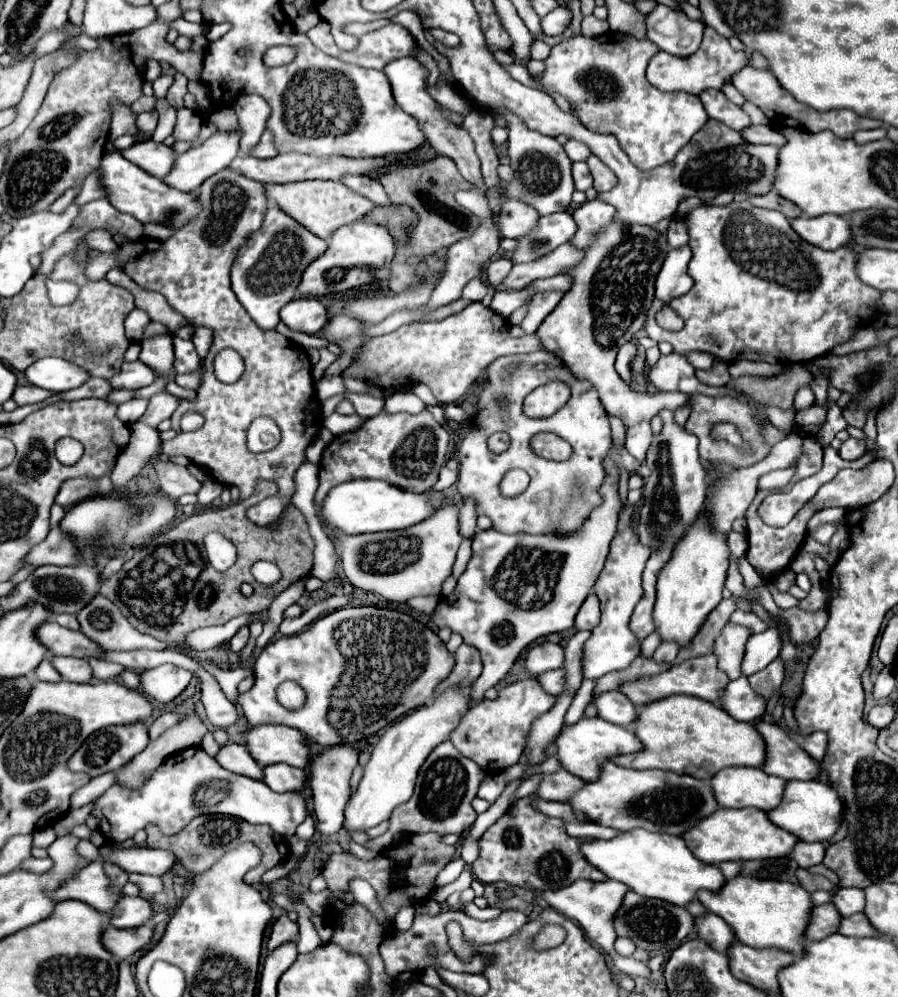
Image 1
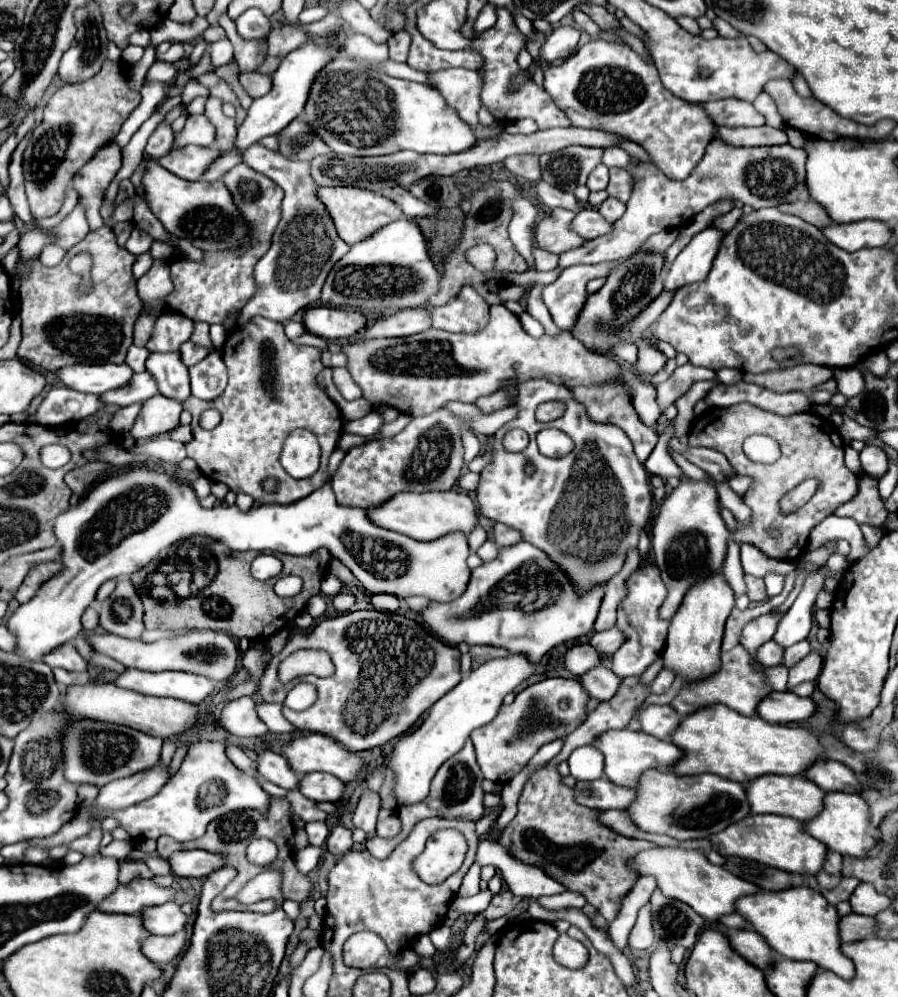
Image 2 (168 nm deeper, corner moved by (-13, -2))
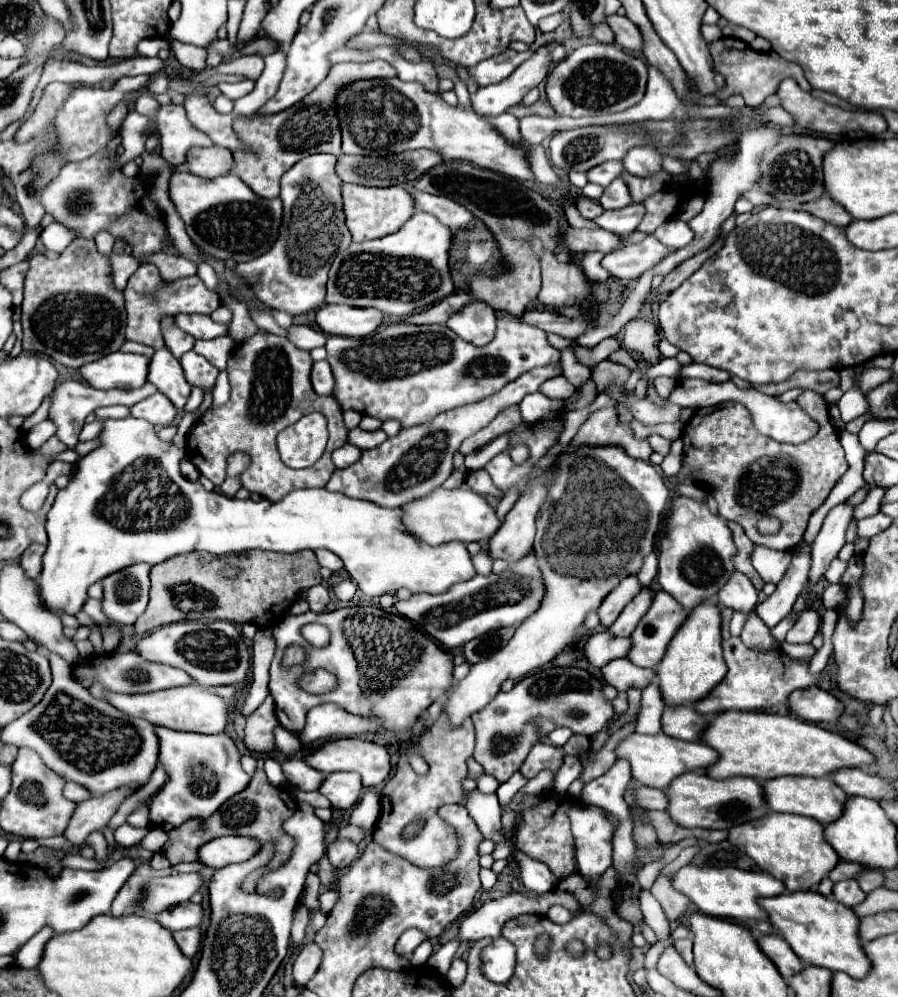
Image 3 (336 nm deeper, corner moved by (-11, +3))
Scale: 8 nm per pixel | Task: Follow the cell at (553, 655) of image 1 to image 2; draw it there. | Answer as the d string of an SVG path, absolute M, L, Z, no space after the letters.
M580 644L580 646L572 646L566 654L564 654L564 666L568 672L580 676L586 670L592 670L594 664L598 662L598 652L590 646L590 644Z

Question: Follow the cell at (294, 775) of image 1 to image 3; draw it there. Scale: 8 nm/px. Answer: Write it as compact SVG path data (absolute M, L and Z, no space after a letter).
M332 773L318 791L330 799L332 807L350 809L358 803L364 785L358 773Z

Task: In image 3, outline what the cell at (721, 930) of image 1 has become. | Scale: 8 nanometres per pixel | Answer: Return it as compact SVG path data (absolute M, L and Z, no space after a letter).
M762 935L762 937L758 937L758 943L760 943L762 951L774 961L774 965L778 967L778 971L784 979L790 979L792 975L796 975L804 969L802 959L796 957L792 947L780 935Z

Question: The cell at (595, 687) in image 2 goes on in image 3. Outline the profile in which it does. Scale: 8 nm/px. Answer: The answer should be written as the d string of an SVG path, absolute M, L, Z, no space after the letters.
M626 657L610 661L606 667L602 667L602 673L604 673L604 681L608 685L614 685L618 691L628 691L632 687L644 689L656 675L654 669L638 667Z

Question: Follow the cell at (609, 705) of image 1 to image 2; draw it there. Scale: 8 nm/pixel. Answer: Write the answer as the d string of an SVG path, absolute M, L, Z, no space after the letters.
M640 706L636 710L636 716L640 720L640 726L642 726L642 732L650 734L650 736L656 736L660 740L666 740L670 738L672 730L676 730L678 722L680 722L680 716L670 708L670 706Z

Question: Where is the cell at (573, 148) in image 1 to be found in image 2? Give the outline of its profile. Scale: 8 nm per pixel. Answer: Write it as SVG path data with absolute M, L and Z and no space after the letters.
M604 148L602 164L606 164L608 168L612 168L612 166L626 168L626 162L630 162L630 154L624 152L622 148Z

